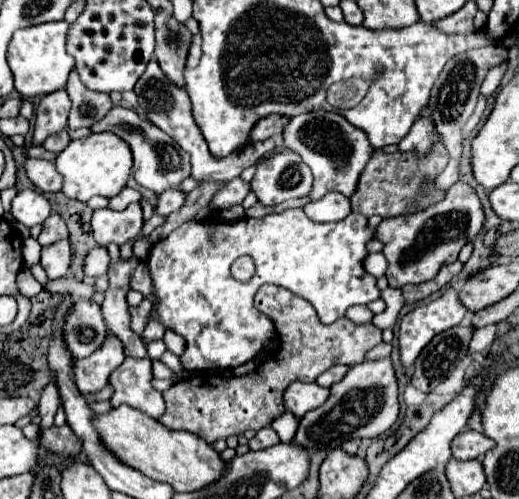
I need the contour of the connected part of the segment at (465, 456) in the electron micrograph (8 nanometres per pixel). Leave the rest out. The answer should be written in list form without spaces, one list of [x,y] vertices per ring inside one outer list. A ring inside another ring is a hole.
[[[464,430],[452,442],[452,456],[462,460],[462,462],[464,460],[474,460],[474,458],[480,460],[492,448],[494,448],[494,440],[490,440],[482,432]]]

